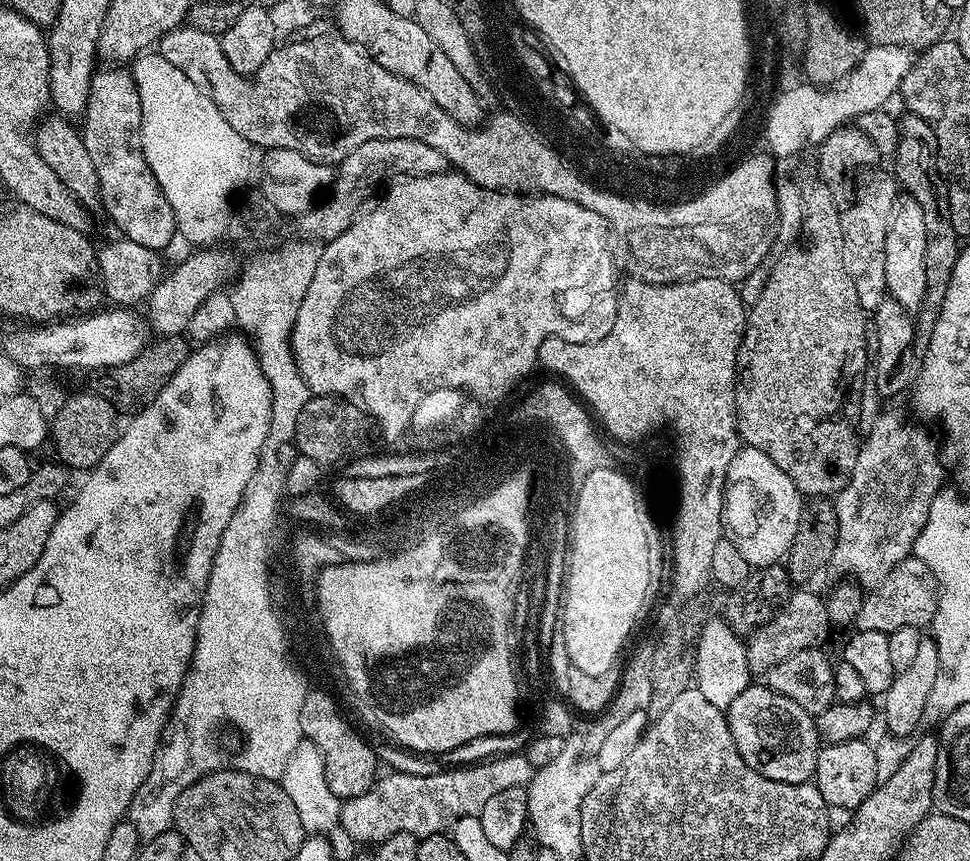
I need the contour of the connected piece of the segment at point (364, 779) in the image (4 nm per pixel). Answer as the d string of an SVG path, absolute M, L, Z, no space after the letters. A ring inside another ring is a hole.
M310 690L302 702L302 730L313 740L325 759L326 782L341 802L369 792L378 779L376 752L348 725L338 705L328 692Z

